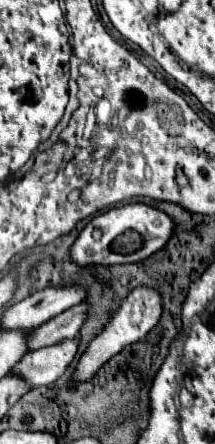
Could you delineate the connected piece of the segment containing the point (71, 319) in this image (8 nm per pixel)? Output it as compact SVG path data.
M80 303L76 307L70 307L66 311L62 311L60 315L52 317L50 321L46 321L44 325L40 325L28 339L28 347L40 349L40 347L48 347L54 345L58 341L64 341L64 337L76 337L80 327L84 325L88 315L88 305Z

